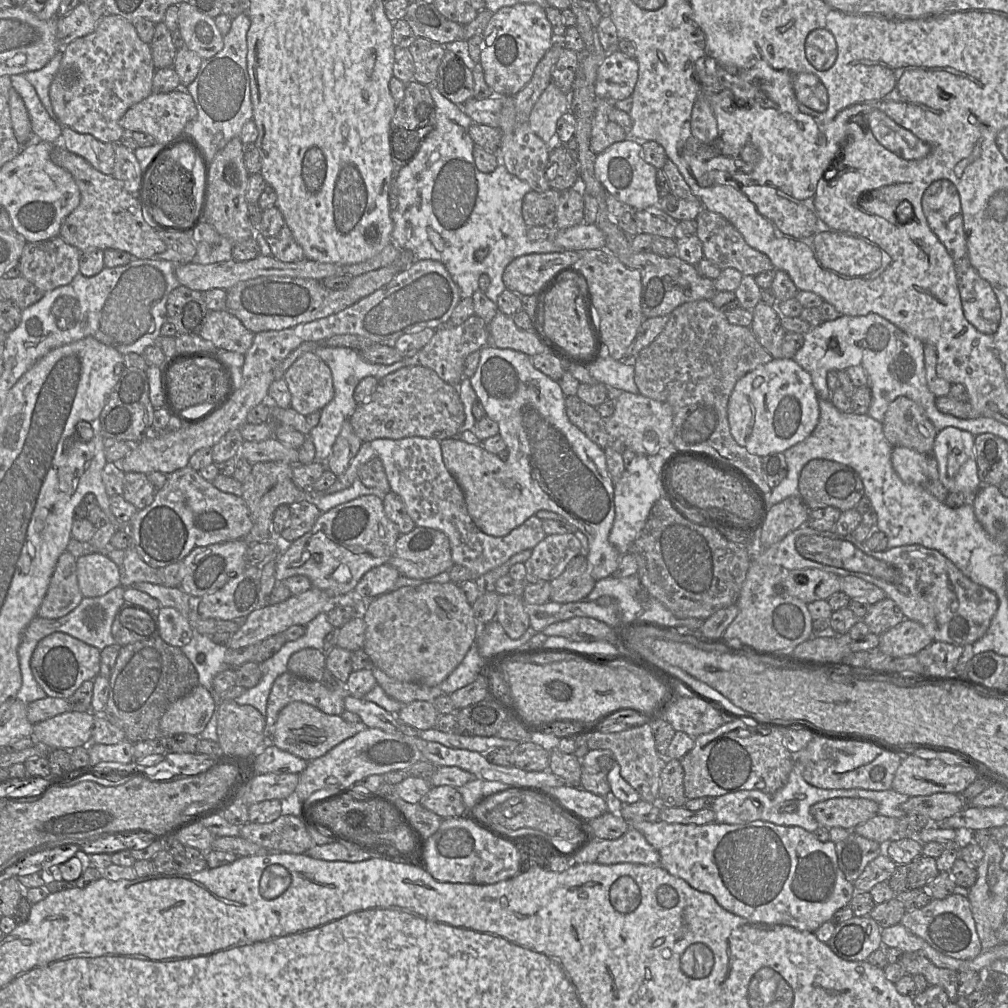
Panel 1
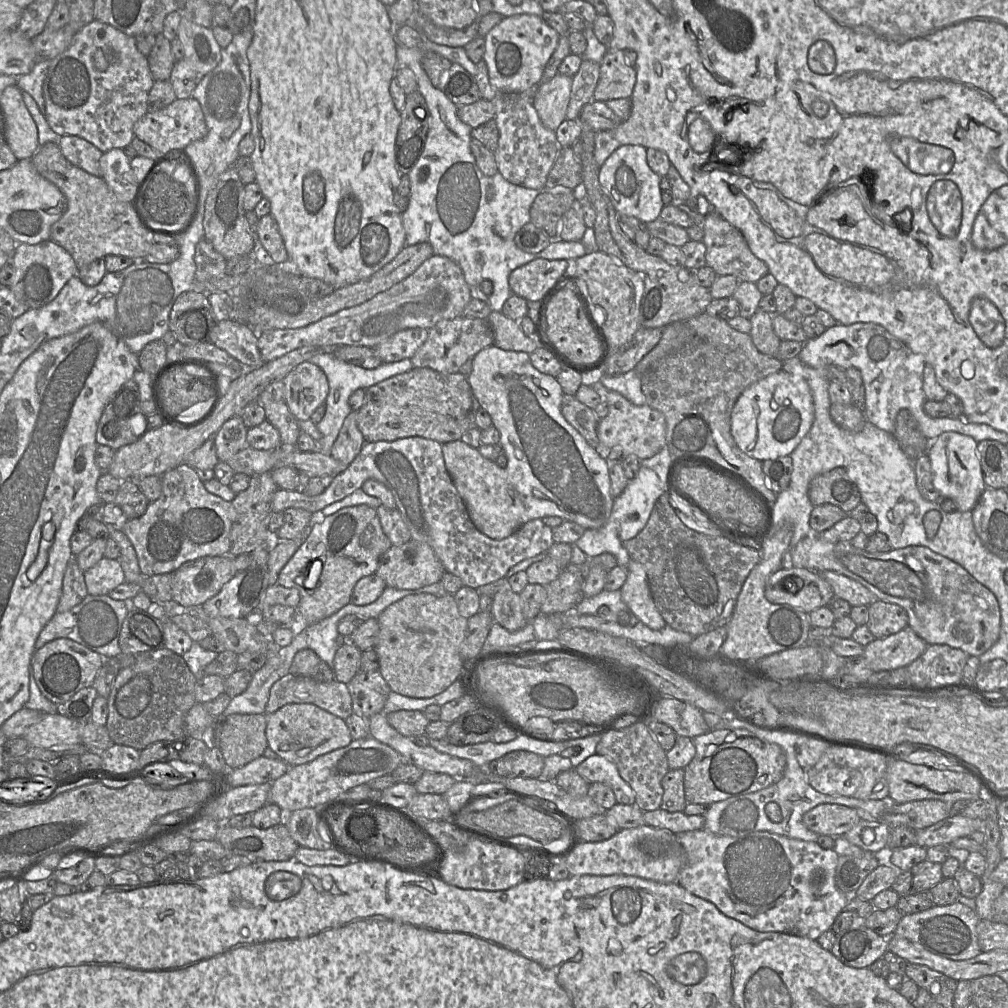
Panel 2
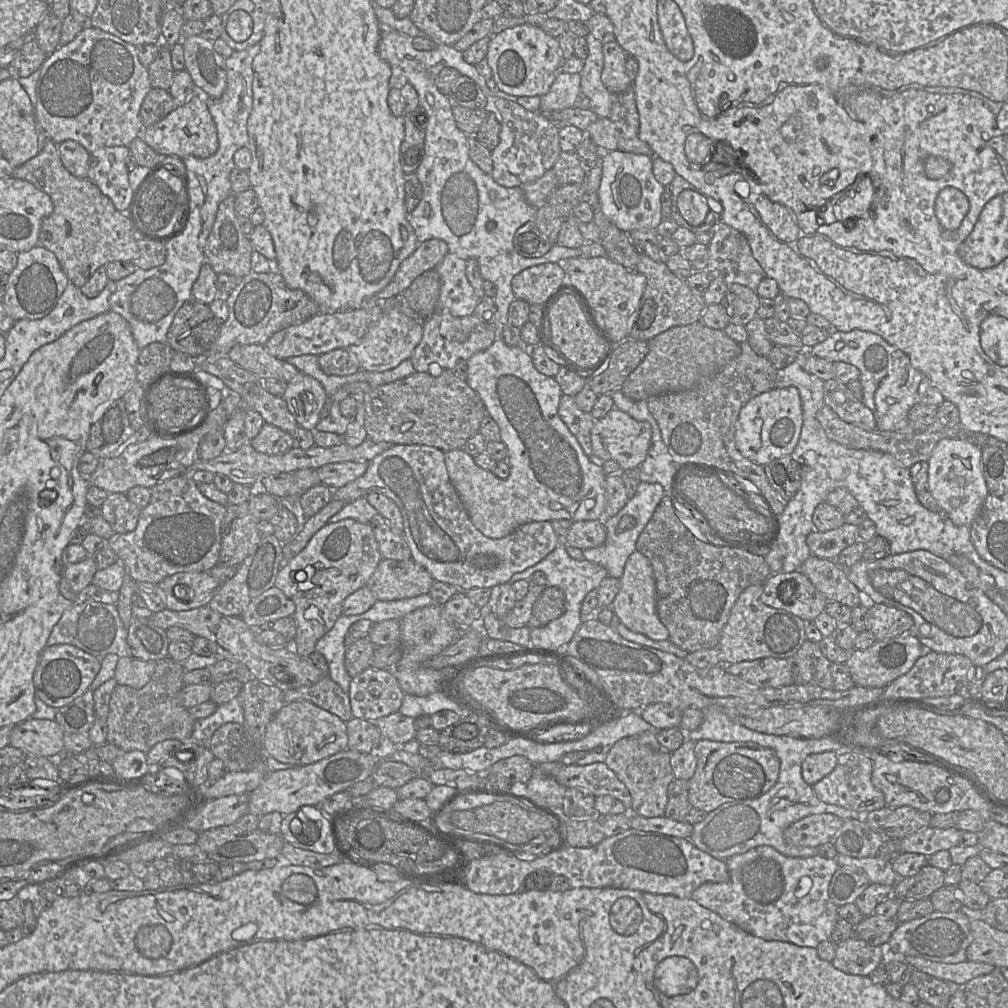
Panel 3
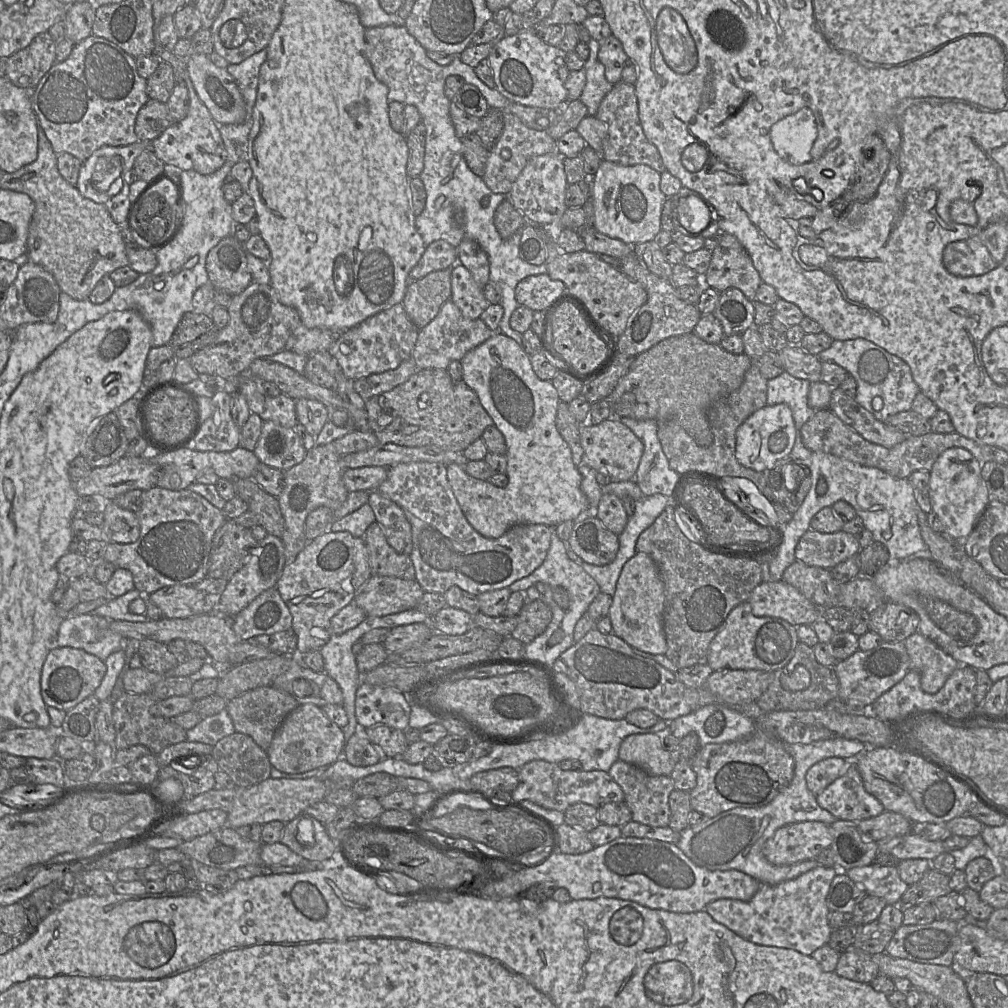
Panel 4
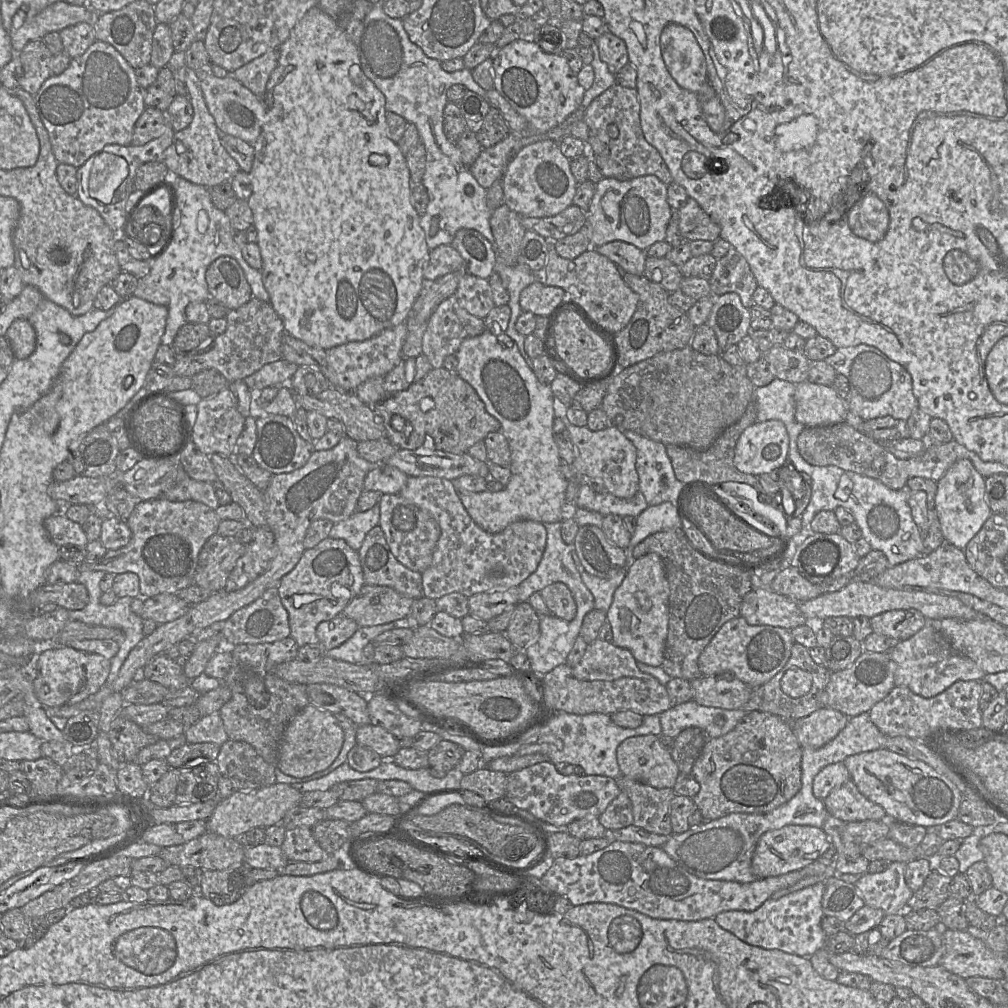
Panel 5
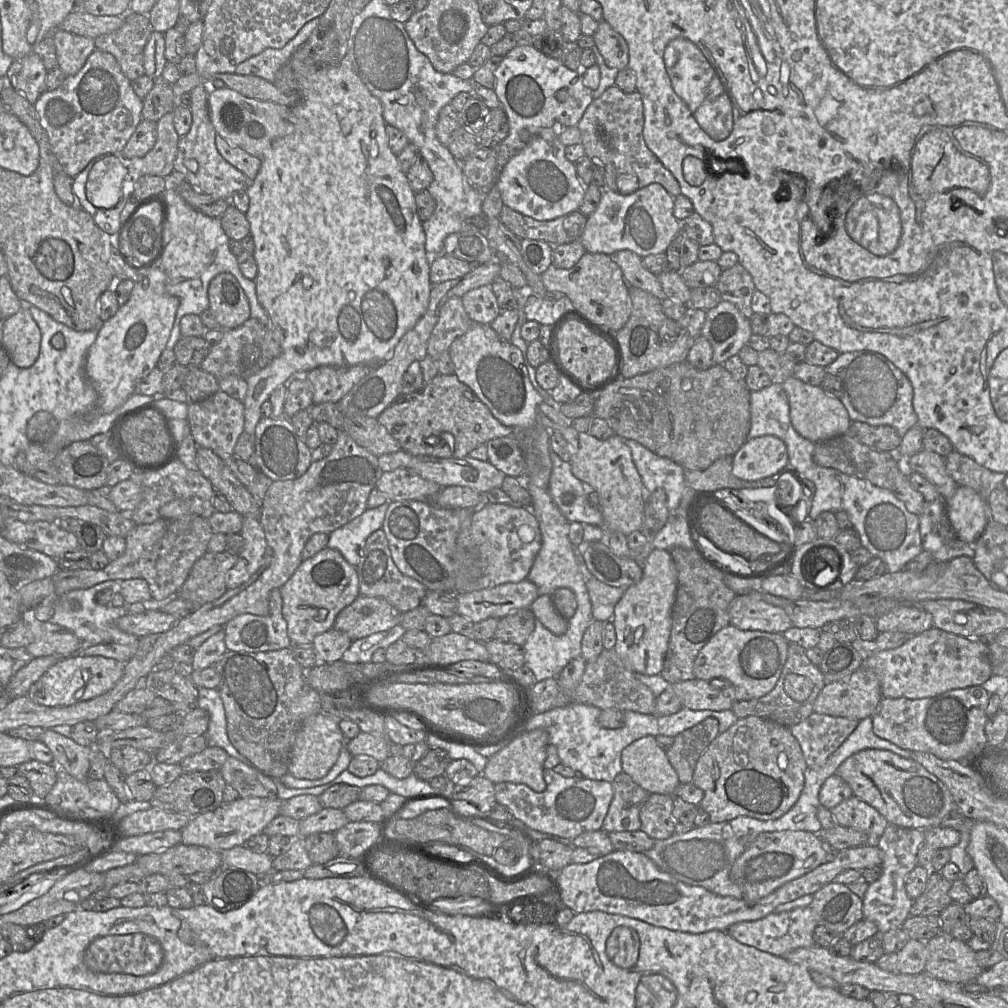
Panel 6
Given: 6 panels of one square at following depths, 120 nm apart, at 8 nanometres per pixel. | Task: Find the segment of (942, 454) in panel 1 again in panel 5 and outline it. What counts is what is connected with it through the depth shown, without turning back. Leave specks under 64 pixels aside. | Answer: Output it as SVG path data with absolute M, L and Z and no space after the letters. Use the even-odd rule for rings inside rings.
M959 460L937 481L935 509L945 541L964 550L992 514L986 500L985 478L969 460Z

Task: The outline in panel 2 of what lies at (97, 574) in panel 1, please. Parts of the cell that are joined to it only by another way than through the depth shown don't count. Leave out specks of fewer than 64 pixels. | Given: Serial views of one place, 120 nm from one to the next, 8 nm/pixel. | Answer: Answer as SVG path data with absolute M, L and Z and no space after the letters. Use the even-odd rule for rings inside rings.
M103 557L83 573L89 595L108 595L111 590L125 582L122 567L117 559Z

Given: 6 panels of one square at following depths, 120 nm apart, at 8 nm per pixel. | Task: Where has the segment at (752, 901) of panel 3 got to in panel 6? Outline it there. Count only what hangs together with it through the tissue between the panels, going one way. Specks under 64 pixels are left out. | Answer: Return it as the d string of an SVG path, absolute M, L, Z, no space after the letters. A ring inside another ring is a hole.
M808 906L789 911L772 912L755 921L738 922L731 925L726 932L740 943L773 955L782 956L798 948L814 946L813 933L816 926L817 921L812 909Z

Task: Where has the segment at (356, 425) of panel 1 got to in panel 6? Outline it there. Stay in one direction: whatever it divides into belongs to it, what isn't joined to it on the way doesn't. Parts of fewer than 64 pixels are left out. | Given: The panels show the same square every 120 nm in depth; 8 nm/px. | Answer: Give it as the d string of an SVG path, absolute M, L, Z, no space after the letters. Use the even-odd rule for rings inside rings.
M438 373L421 390L399 396L377 420L399 442L401 449L416 457L463 458L492 439L514 436L513 429L498 421L454 373ZM443 432L454 435L454 450L441 438Z

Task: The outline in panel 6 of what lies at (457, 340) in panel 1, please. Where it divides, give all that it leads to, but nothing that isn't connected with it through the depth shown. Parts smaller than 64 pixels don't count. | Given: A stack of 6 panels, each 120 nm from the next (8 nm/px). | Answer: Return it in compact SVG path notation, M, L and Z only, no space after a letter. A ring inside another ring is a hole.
M461 297L449 298L441 307L438 320L428 339L427 355L436 361L473 323L464 309Z

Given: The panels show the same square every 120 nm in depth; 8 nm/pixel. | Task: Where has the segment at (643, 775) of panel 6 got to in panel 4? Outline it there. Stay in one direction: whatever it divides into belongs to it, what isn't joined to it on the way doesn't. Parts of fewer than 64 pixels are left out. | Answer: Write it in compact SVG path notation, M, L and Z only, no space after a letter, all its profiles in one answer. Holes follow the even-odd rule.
M656 733L627 736L620 745L618 759L636 765L653 776L671 776L677 763L675 755L663 748L661 734Z

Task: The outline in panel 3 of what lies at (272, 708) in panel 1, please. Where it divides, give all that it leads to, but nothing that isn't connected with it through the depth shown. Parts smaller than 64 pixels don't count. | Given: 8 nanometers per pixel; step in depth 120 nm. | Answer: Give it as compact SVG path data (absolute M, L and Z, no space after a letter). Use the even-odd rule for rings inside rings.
M323 676L314 684L283 692L284 704L306 700L335 714L344 722L353 717L349 695L329 676Z

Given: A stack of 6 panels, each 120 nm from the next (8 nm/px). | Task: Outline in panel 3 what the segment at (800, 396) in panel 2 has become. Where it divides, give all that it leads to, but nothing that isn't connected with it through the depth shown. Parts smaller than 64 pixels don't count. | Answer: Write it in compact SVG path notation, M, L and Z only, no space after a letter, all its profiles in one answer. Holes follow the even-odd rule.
M774 388L752 398L740 410L735 425L736 447L748 460L765 466L775 459L791 455L799 441L802 424L802 403L797 388Z

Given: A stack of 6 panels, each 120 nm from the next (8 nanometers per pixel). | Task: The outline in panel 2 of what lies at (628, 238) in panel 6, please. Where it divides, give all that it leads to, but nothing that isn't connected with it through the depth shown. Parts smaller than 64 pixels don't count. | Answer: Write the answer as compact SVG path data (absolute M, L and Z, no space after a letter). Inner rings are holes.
M621 145L599 168L599 183L618 214L636 217L644 223L660 218L665 206L660 190L661 176L647 163L647 148L641 145Z

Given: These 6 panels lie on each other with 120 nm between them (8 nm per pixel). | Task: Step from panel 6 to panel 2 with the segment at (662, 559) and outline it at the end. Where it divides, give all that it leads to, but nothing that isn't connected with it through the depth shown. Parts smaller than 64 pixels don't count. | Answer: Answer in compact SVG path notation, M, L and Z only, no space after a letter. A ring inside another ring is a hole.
M631 559L627 565L628 575L621 587L621 598L629 610L652 630L666 626L651 595L647 573L644 566Z

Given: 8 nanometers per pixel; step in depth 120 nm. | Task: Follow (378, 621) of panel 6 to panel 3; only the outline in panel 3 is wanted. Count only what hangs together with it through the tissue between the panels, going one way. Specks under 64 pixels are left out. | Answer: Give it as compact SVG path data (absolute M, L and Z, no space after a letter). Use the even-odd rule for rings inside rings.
M382 559L366 587L380 601L393 601L428 594L433 577L412 559Z

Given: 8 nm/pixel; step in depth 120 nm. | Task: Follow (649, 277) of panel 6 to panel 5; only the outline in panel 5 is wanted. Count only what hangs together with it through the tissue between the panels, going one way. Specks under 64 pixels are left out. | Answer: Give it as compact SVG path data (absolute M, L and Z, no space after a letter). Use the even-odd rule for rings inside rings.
M611 241L592 248L595 248L598 253L606 256L624 272L634 275L644 275L647 258L646 250L641 250L624 241Z

